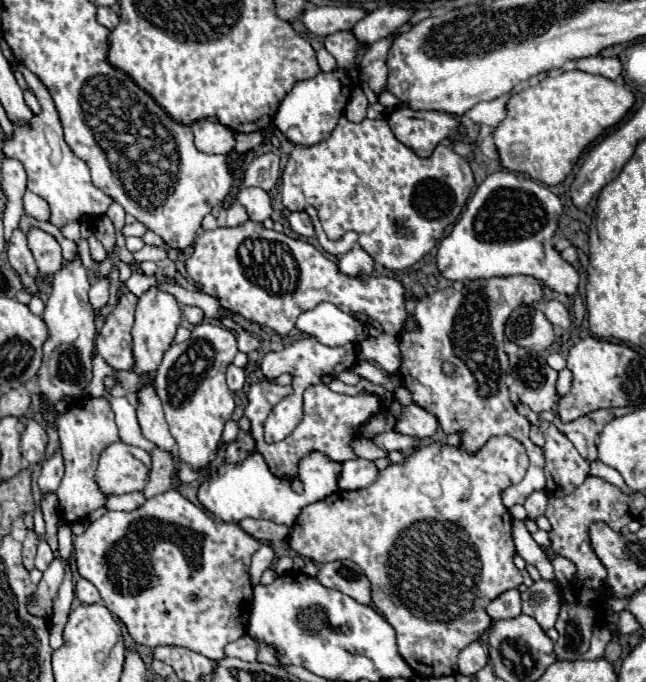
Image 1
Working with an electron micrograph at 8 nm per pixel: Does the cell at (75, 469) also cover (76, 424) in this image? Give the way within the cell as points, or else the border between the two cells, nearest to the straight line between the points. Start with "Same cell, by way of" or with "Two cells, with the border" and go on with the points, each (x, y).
Same cell, by way of (87, 448)

